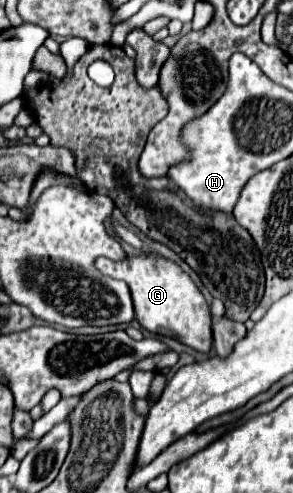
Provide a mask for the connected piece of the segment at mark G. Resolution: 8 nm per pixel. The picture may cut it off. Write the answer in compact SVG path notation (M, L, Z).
M136 255L136 257L126 257L122 261L99 257L96 267L104 275L128 283L136 309L136 319L146 331L154 335L166 335L178 339L180 343L200 353L208 353L212 349L210 307L204 295L200 293L200 289L196 287L196 283L190 279L190 275L184 273L174 261L154 255Z

